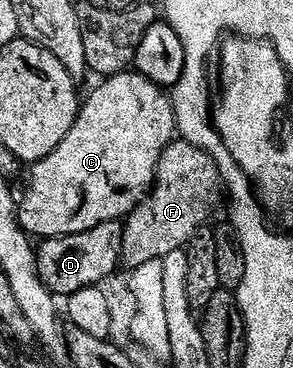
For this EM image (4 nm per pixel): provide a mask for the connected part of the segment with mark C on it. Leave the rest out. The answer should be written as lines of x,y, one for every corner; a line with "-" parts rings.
135,72
113,74
92,95
83,99
80,115
74,128
66,132
66,140
42,161
31,167
28,187
20,194
19,217
21,228
36,240
65,238
71,234
85,234
98,224
127,219
152,189
156,169
162,152
177,137
176,117
169,91
163,86
146,80

